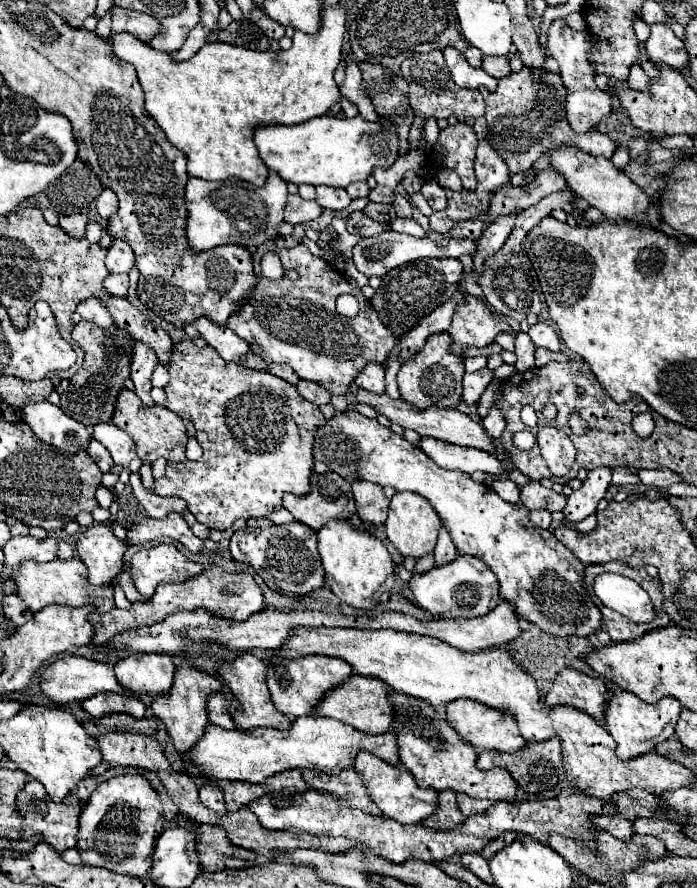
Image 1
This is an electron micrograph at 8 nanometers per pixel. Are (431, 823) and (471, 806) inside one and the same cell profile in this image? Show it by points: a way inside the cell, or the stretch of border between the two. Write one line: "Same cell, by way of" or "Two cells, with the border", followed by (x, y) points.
Two cells, with the border (457, 794), (457, 808), (461, 811), (461, 814), (464, 814), (467, 818)

